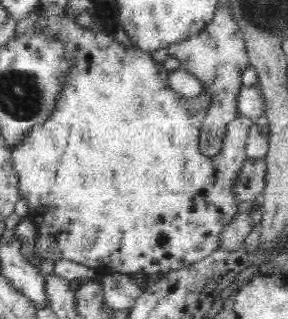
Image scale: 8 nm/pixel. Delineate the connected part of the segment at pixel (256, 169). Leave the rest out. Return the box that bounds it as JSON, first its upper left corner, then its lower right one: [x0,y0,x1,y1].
[234,158,266,203]

